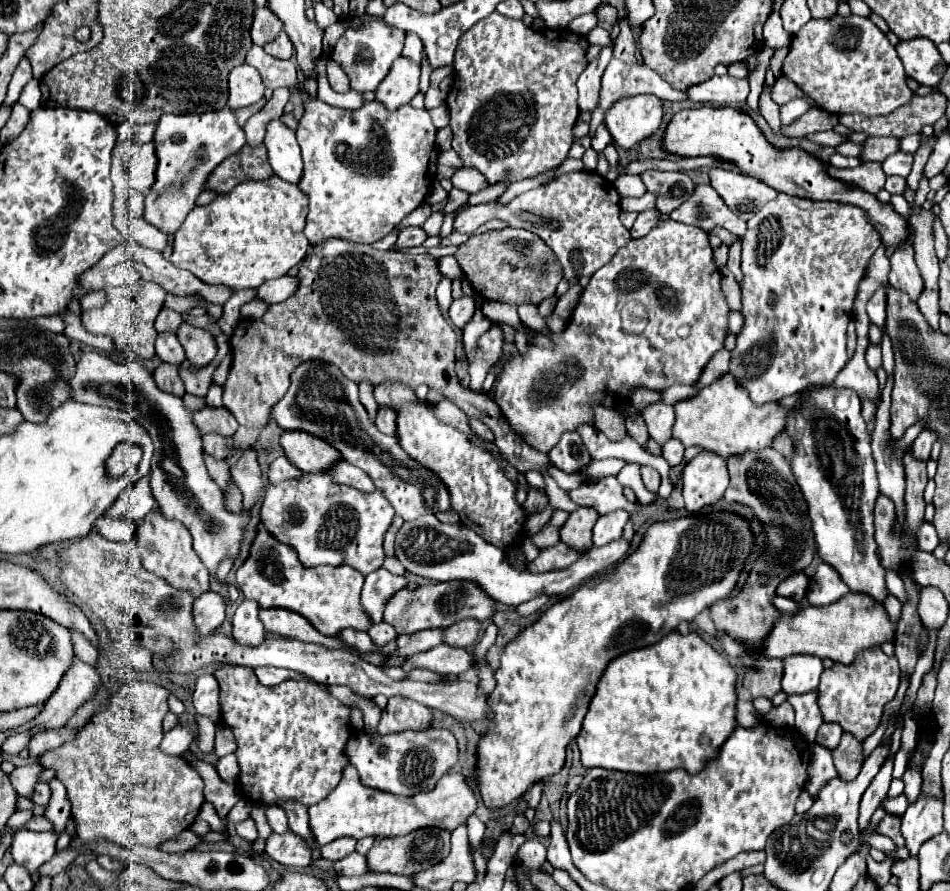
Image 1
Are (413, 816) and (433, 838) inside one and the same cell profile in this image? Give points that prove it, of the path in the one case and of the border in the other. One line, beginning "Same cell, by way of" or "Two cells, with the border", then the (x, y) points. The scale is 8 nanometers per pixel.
Two cells, with the border (377, 839), (405, 836), (409, 833), (412, 833), (413, 831), (417, 831), (417, 829), (424, 828), (441, 828), (451, 833)

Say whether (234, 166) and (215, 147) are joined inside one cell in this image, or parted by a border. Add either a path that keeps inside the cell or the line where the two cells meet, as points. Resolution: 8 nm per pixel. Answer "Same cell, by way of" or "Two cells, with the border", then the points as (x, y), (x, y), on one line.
Two cells, with the border (204, 190), (203, 187), (208, 181), (209, 175), (225, 159), (237, 154), (237, 151), (240, 151), (246, 144)

